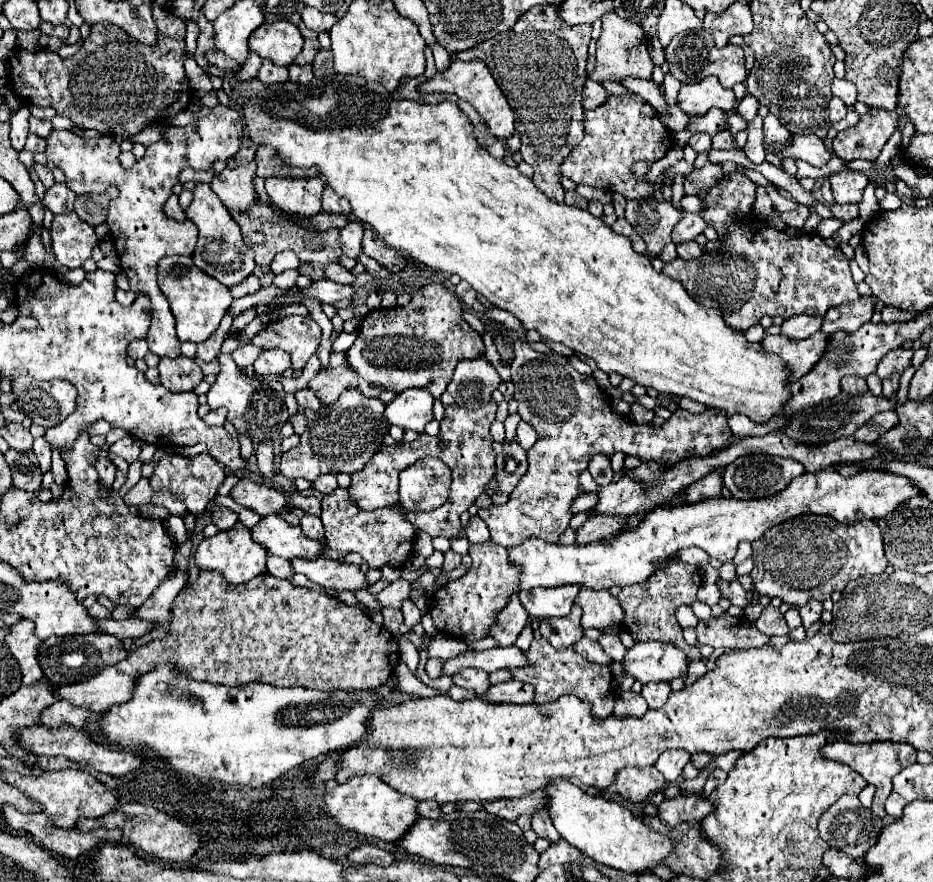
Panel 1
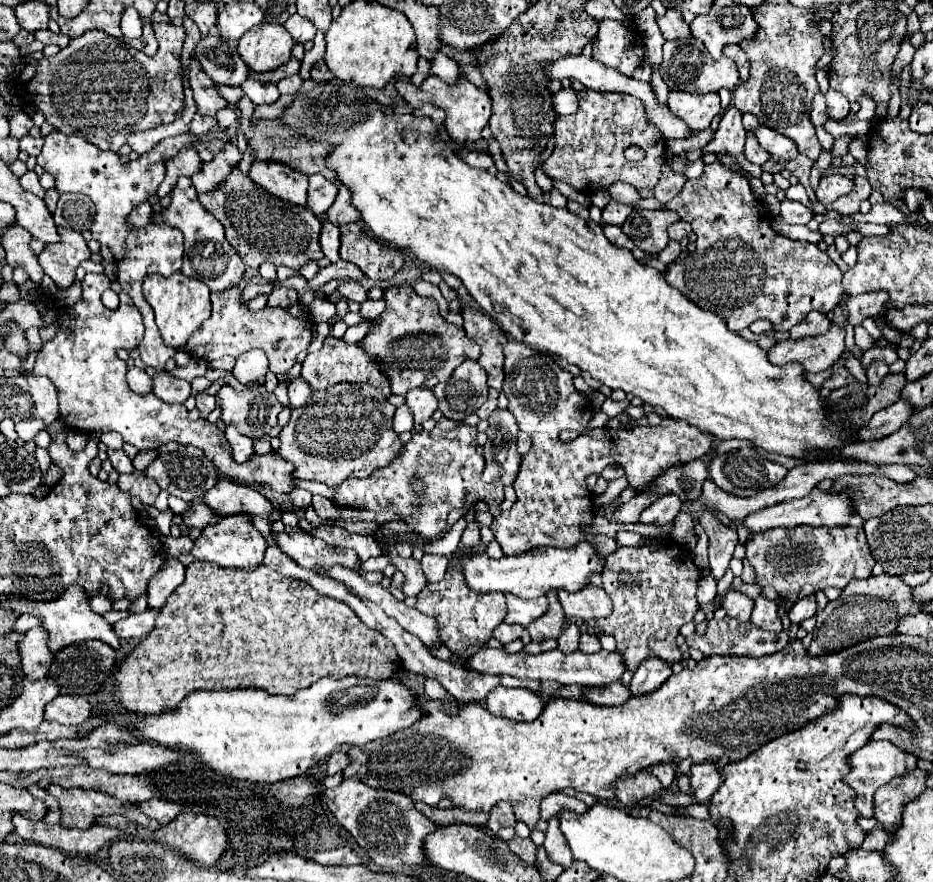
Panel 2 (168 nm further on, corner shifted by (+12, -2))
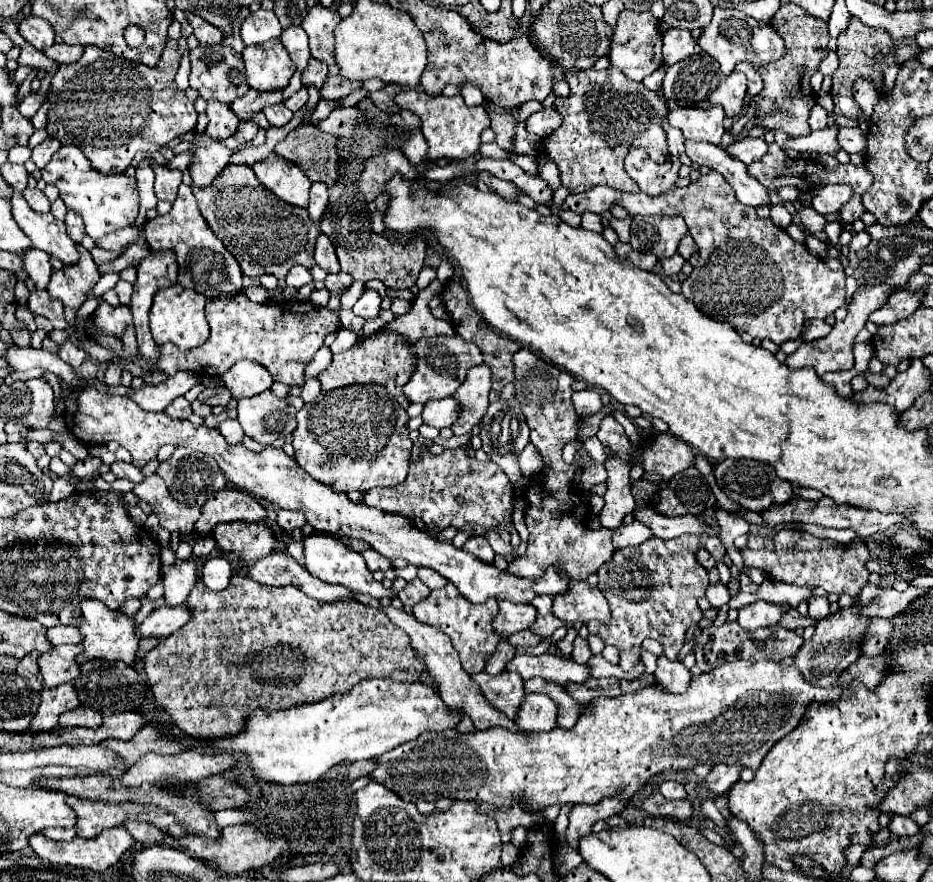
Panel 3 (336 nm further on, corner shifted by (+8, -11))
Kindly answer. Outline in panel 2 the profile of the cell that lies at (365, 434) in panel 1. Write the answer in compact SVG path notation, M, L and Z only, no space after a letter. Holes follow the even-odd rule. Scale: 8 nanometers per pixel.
M336 384L332 388L324 388L320 392L310 394L310 402L302 406L302 410L292 410L290 422L280 432L280 458L294 464L294 478L324 482L328 486L338 486L346 478L366 478L372 470L382 468L392 462L392 458L400 452L402 444L398 434L392 432L394 406L386 400L386 396L378 394L370 384Z

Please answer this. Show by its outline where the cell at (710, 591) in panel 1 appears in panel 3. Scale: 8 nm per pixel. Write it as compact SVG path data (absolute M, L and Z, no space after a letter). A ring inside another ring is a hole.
M712 583L712 585L708 585L708 589L706 589L706 597L708 597L708 601L710 601L710 605L712 607L722 607L724 603L728 603L730 601L730 593L728 593L728 587L724 585L724 583Z

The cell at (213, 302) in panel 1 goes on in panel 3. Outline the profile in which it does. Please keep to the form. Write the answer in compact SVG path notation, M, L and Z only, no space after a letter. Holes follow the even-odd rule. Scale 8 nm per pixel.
M172 285L172 287L158 291L154 297L154 305L150 309L150 333L152 333L154 341L158 345L170 341L182 351L188 351L188 349L194 349L194 347L200 347L202 343L206 343L210 327L206 323L204 307L206 307L204 295L184 289L180 285Z

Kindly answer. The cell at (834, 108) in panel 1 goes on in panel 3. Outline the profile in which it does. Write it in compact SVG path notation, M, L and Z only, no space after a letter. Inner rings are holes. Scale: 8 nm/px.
M814 105L812 111L810 111L808 125L812 127L812 131L816 131L816 129L824 129L824 127L826 127L826 119L828 119L826 111L824 111L820 105Z

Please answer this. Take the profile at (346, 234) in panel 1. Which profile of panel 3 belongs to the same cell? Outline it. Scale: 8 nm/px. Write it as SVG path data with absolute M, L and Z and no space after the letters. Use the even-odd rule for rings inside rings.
M320 235L316 239L316 247L314 247L314 261L326 271L326 273L340 273L340 265L334 253L334 245L330 245L330 241L326 239L326 235Z

